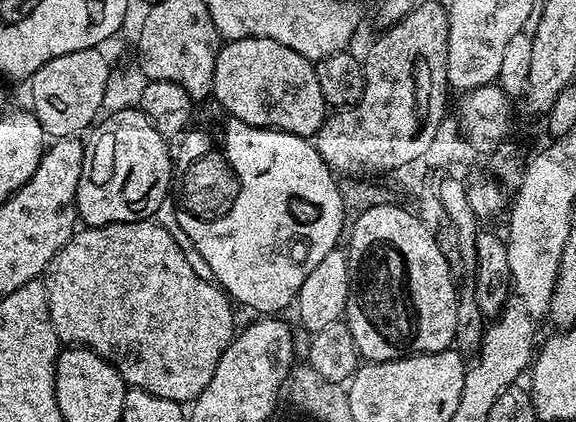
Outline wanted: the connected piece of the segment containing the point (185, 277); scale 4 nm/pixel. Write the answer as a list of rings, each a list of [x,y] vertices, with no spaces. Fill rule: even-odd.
[[[156,220],[119,222],[109,226],[80,228],[54,256],[54,260],[50,260],[42,281],[48,290],[50,320],[54,324],[54,332],[59,336],[61,343],[67,344],[69,347],[84,346],[86,349],[94,351],[98,356],[107,358],[116,367],[116,371],[124,377],[125,383],[131,389],[145,390],[154,396],[162,396],[162,400],[191,404],[204,391],[206,384],[210,384],[210,376],[214,376],[214,368],[218,368],[218,360],[222,356],[222,352],[226,352],[226,348],[232,343],[234,337],[232,309],[234,306],[228,295],[220,289],[215,281],[198,276],[198,272],[194,272],[194,268],[190,268],[185,247],[179,246],[176,241],[178,241],[177,235],[171,234],[167,226]]]

